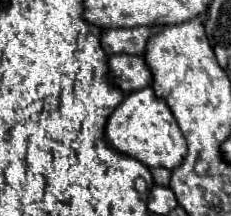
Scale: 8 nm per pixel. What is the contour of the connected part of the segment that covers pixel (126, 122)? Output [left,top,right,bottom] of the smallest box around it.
[106,87,186,169]

